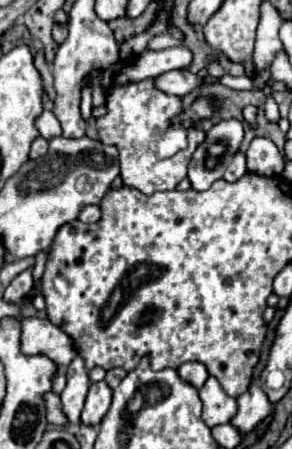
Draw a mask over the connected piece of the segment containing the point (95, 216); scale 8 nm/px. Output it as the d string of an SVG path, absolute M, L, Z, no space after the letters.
M86 205L78 219L86 221L86 223L96 223L96 221L100 221L100 215L102 215L102 211L98 205Z

